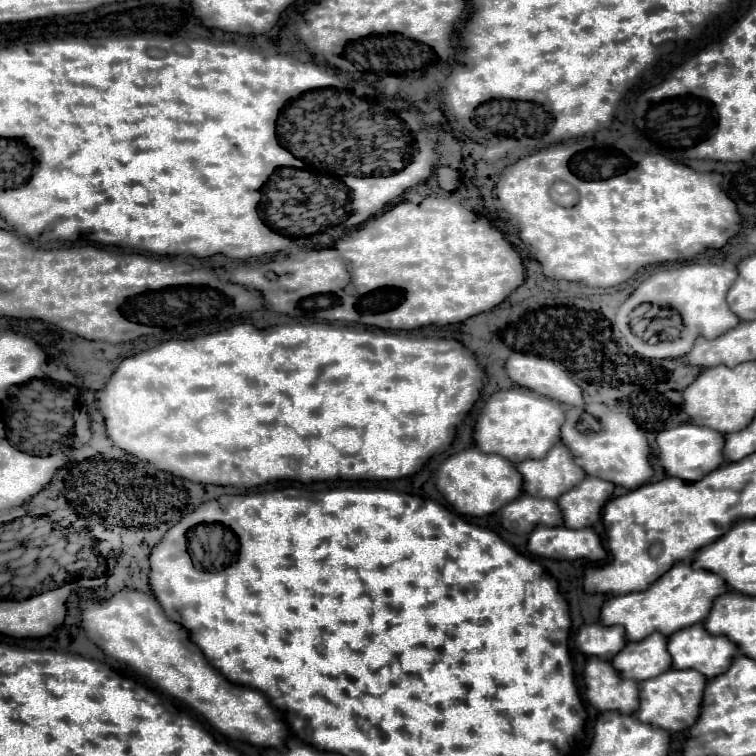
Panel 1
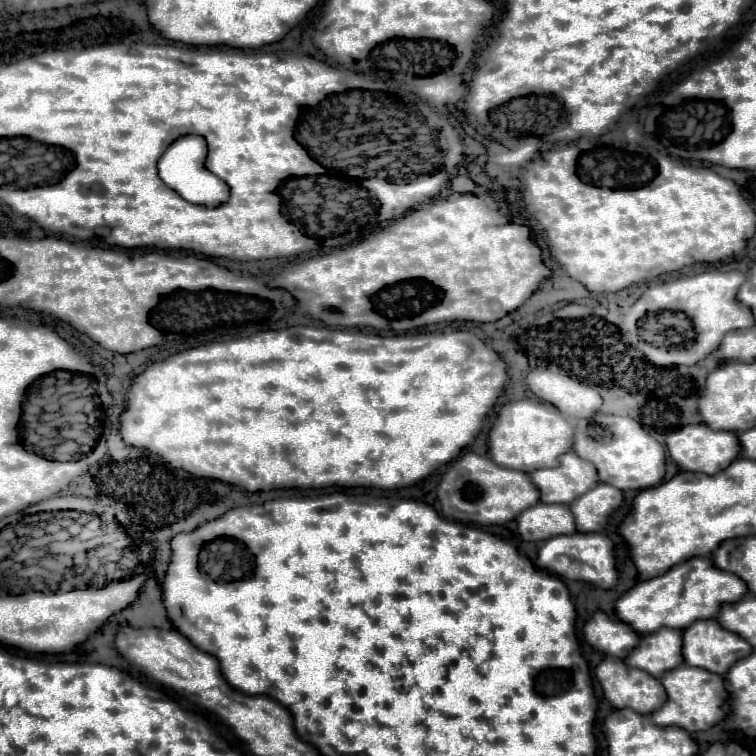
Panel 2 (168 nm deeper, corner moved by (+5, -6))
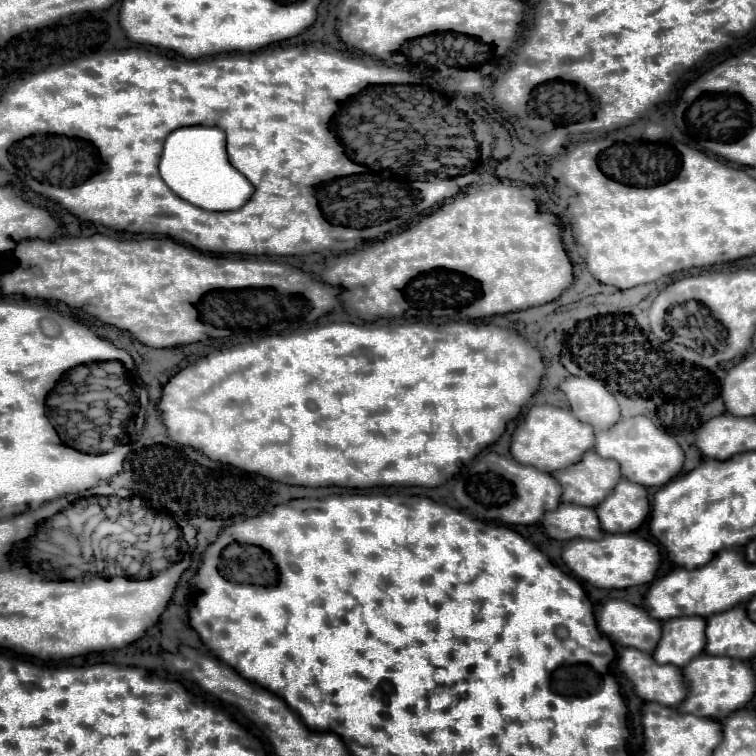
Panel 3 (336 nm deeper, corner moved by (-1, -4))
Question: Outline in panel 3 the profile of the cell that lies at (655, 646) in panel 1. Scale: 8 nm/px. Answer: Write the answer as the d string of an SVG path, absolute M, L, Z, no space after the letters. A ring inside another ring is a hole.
M670 619L670 623L662 623L662 639L654 649L654 659L658 663L670 663L684 667L690 659L698 657L706 645L706 619Z

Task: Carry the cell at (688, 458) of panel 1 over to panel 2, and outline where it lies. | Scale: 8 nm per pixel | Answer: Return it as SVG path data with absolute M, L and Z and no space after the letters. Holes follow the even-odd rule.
M704 423L698 425L686 425L684 429L678 429L676 433L670 433L666 439L666 449L674 463L682 471L698 471L698 473L708 473L716 475L718 471L726 469L740 453L738 445L738 435L730 431L712 431Z

